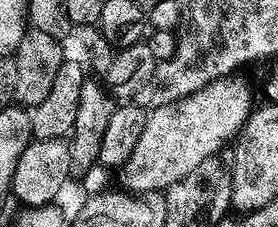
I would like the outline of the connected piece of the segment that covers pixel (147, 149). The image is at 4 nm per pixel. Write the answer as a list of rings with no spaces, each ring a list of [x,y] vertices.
[[[228,77],[219,78],[189,97],[150,111],[145,129],[133,148],[133,156],[118,171],[124,191],[133,194],[165,192],[181,176],[189,176],[201,160],[216,157],[223,145],[230,143],[243,129],[253,103],[249,95]]]

